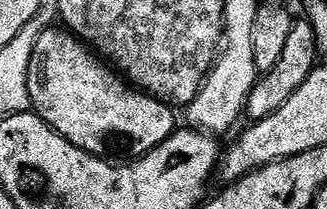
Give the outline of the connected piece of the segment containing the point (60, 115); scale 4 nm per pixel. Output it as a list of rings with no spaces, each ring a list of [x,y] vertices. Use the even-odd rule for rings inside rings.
[[[56,25],[42,32],[34,45],[28,88],[31,110],[66,141],[91,155],[125,151],[128,157],[139,157],[162,145],[178,127],[169,104],[129,85],[71,31]]]

